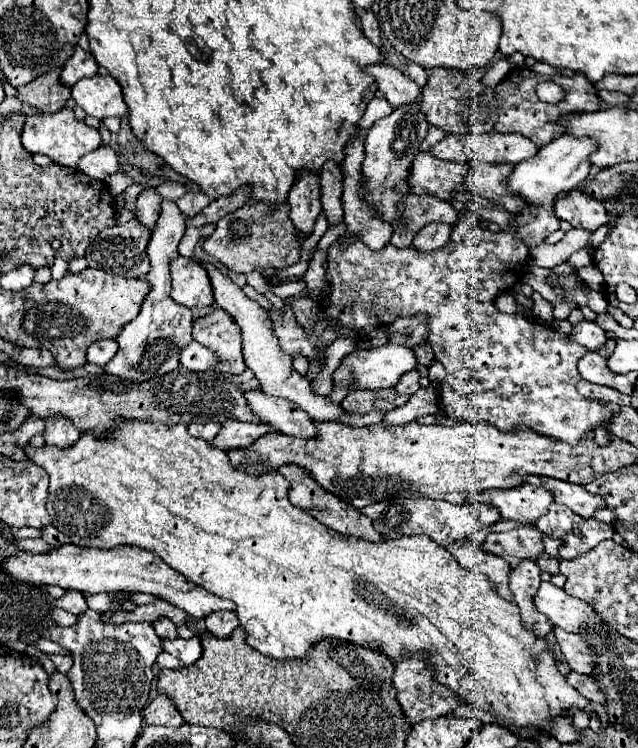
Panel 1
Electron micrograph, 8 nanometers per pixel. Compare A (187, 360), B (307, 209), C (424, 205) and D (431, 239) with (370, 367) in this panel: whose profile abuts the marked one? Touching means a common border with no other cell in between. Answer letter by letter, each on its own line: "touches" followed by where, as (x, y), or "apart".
A: apart
B: apart
C: apart
D: apart

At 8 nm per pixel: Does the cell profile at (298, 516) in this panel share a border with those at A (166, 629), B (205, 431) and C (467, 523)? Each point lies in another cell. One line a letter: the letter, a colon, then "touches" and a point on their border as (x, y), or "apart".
A: apart
B: touches (195, 437)
C: touches (418, 534)

